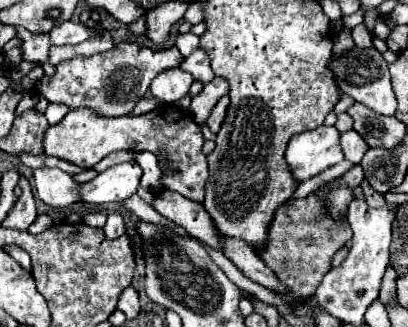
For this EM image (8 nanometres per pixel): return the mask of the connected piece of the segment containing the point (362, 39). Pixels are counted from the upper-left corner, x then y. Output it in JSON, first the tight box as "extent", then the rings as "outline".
{"extent":[351,24,373,48],"outline":[[[363,24],[355,26],[355,28],[351,30],[351,36],[353,36],[353,42],[355,42],[357,48],[369,48],[369,46],[373,46],[373,40],[369,38],[369,32],[365,30]]]}

